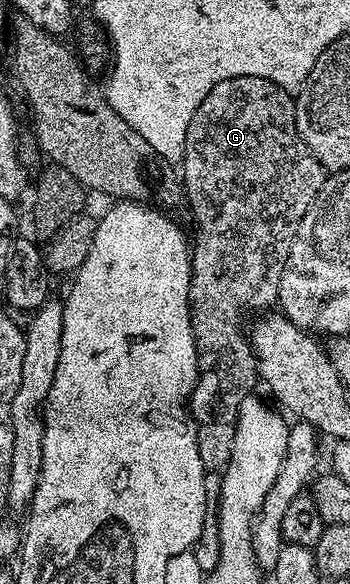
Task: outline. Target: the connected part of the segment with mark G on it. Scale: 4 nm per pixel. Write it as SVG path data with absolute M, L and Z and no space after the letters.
M239 77L238 79L226 79L222 83L218 83L210 91L210 95L206 95L206 99L202 99L202 103L198 103L198 111L194 111L194 119L190 119L190 127L186 127L186 147L184 148L184 159L182 162L182 170L184 169L184 185L182 181L182 189L188 192L188 201L192 204L192 217L196 220L196 237L197 241L190 249L190 260L192 262L192 286L190 287L190 295L188 296L188 303L192 307L192 334L196 340L196 367L199 370L196 387L192 390L192 396L190 398L190 417L194 422L196 427L196 438L198 439L198 455L202 459L205 470L209 474L216 473L215 475L223 474L224 468L230 463L232 458L232 452L234 451L234 435L236 434L236 420L240 414L240 408L242 403L247 399L247 397L253 396L254 390L252 389L255 385L258 385L258 370L256 368L256 355L252 352L252 342L250 340L249 334L246 332L244 321L240 318L240 309L264 309L267 310L269 307L275 306L277 304L278 298L280 296L280 277L284 273L284 264L287 263L288 258L292 252L292 241L296 237L296 229L300 226L301 219L307 215L309 209L312 208L312 204L316 202L316 196L320 194L320 189L324 186L326 180L326 170L323 165L320 164L314 154L306 147L306 143L301 139L300 132L296 126L296 102L294 100L293 94L287 93L282 87L278 87L272 81L267 81L261 77Z

